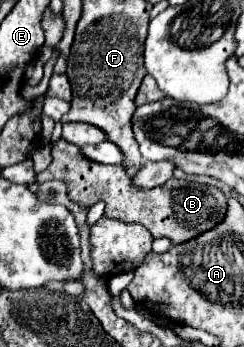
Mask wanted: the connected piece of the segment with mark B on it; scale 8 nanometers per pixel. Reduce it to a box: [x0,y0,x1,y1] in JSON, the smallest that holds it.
[36,138,226,244]

